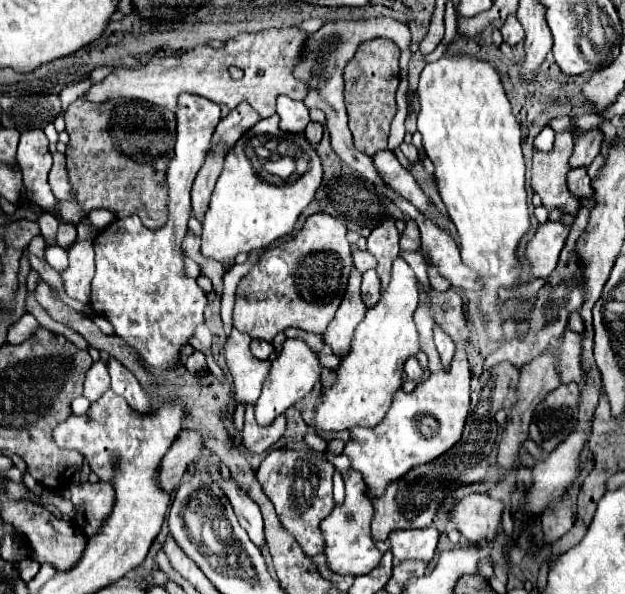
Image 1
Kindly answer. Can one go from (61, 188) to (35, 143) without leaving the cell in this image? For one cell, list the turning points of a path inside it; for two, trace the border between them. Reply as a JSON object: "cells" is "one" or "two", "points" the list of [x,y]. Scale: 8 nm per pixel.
{"cells":"two","points":[[52,155],[53,165],[48,175],[48,181],[54,197],[59,202]]}

